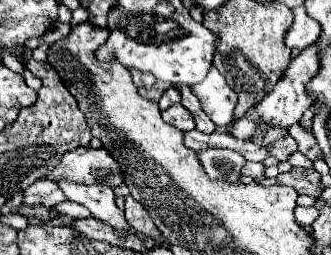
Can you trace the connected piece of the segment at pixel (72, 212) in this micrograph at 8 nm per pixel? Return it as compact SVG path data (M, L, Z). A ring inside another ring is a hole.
M66 200L58 206L54 206L52 209L55 212L58 212L58 214L62 214L62 216L68 216L73 219L92 217L92 214L87 210L86 207L70 200Z

